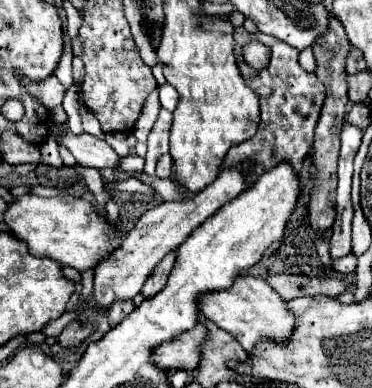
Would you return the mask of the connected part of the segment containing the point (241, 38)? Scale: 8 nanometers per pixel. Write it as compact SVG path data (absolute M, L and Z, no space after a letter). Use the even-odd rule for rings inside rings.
M242 26L236 28L234 30L234 56L236 56L242 78L260 98L260 124L258 124L258 132L254 138L242 142L240 146L230 148L222 168L240 166L244 160L254 160L254 168L246 174L246 188L250 188L254 184L254 180L258 180L260 174L272 170L282 160L288 160L292 164L292 168L296 172L300 172L302 162L312 148L314 128L318 124L320 108L322 108L322 102L326 98L324 84L314 74L308 74L306 70L302 70L302 66L298 64L298 50L296 48L290 48L288 44L282 44L280 40L266 36L262 32L250 34ZM248 40L260 40L262 44L266 44L272 50L272 60L270 60L268 68L264 68L262 72L254 72L242 60L242 46Z

